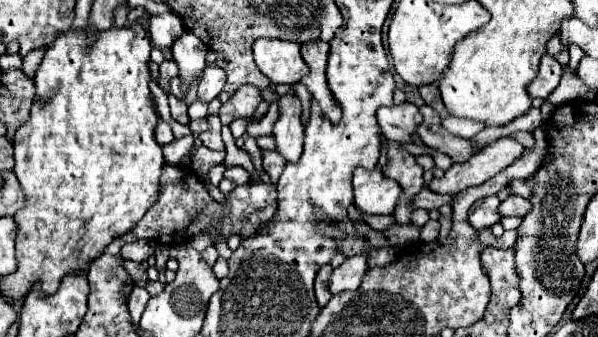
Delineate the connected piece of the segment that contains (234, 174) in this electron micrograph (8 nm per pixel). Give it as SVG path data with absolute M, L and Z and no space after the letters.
M239 166L227 168L224 177L233 181L236 185L241 185L250 181L250 176L247 171Z

